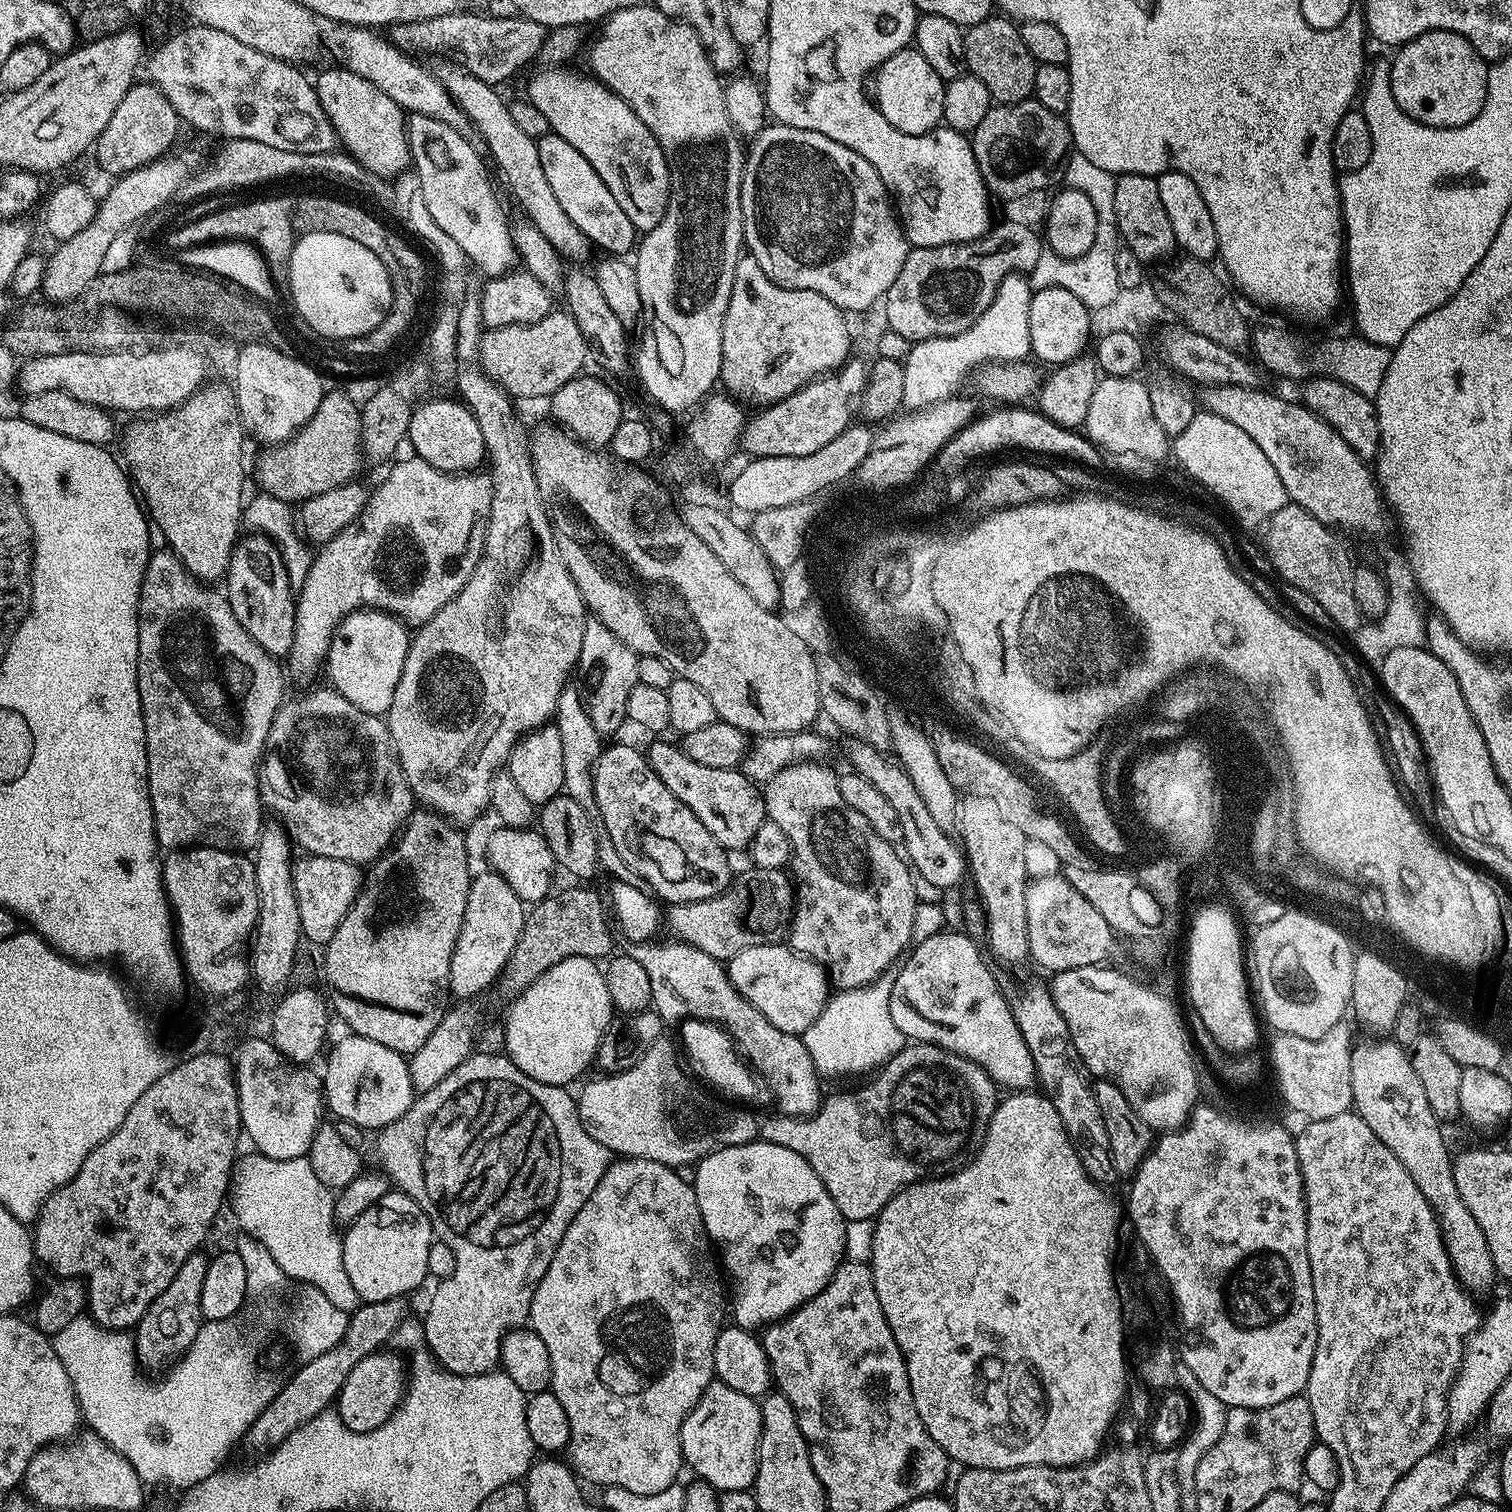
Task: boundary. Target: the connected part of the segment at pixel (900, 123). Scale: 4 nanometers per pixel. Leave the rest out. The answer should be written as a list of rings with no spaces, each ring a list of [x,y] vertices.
[[[914,46],[894,53],[881,64],[875,73],[878,82],[878,98],[875,102],[880,113],[902,134],[921,136],[932,131],[944,118],[945,80],[934,74],[926,58]]]

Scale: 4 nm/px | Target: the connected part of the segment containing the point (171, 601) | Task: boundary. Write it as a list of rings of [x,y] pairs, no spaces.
[[[163,550],[164,552],[153,551],[148,557],[148,565],[144,571],[142,578],[142,586],[140,587],[140,605],[138,606],[138,670],[136,671],[136,685],[138,686],[138,694],[140,695],[140,705],[142,706],[142,714],[144,715],[144,729],[146,730],[146,762],[148,763],[148,797],[150,798],[150,806],[152,807],[152,817],[154,818],[154,830],[156,831],[156,842],[161,849],[164,850],[183,850],[186,848],[217,848],[223,852],[239,852],[247,853],[249,850],[255,849],[260,830],[262,827],[262,819],[260,820],[260,812],[262,813],[262,805],[259,794],[259,778],[257,776],[257,767],[264,755],[265,744],[267,742],[267,734],[270,732],[271,723],[274,722],[275,714],[280,708],[282,701],[285,699],[284,693],[284,676],[286,680],[286,672],[283,667],[278,665],[277,657],[272,656],[266,650],[262,650],[262,646],[258,646],[258,642],[254,642],[254,638],[250,638],[250,634],[246,630],[242,630],[242,622],[238,622],[238,618],[234,618],[234,610],[228,605],[227,595],[215,592],[215,587],[205,586],[196,577],[191,576],[186,570],[186,566],[180,559],[171,552],[171,550]]]

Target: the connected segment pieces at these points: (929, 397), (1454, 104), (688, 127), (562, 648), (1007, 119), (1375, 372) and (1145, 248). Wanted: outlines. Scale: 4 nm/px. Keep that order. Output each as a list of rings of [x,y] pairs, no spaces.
[[[1012,273],[999,284],[998,294],[986,311],[981,314],[962,334],[942,338],[915,341],[903,359],[903,402],[905,411],[920,411],[930,405],[940,404],[955,397],[966,377],[968,379],[987,363],[1012,363],[1027,359],[1031,355],[1030,346],[1030,302],[1033,291],[1029,281],[1021,273]]]
[[[1427,32],[1408,44],[1399,45],[1395,52],[1396,57],[1391,57],[1390,60],[1392,93],[1398,106],[1407,116],[1431,128],[1457,128],[1478,118],[1486,102],[1489,65],[1465,36],[1459,36],[1456,32]]]
[[[638,2],[633,8],[619,8],[618,11],[607,17],[599,25],[599,28],[600,33],[597,34],[596,41],[592,45],[589,43],[586,48],[589,68],[587,68],[587,71],[601,84],[605,84],[614,94],[618,94],[618,98],[625,100],[634,110],[634,114],[638,114],[638,118],[642,118],[642,122],[646,122],[650,134],[654,134],[658,146],[662,146],[662,154],[666,158],[670,170],[670,198],[666,206],[666,214],[654,230],[643,233],[642,239],[634,252],[634,263],[638,274],[638,294],[642,294],[642,306],[644,307],[642,327],[639,329],[639,332],[641,331],[640,341],[637,344],[635,341],[634,344],[634,372],[636,368],[636,376],[640,379],[645,394],[656,403],[655,407],[657,409],[669,414],[677,414],[676,412],[684,412],[687,408],[693,407],[692,409],[695,409],[715,389],[712,387],[717,387],[720,379],[722,322],[726,318],[726,306],[730,302],[730,290],[734,286],[734,270],[738,266],[742,249],[745,247],[740,191],[742,190],[742,178],[744,177],[746,144],[735,126],[730,122],[730,114],[726,114],[726,98],[724,97],[721,73],[717,72],[716,67],[710,62],[710,58],[702,46],[702,38],[698,38],[698,34],[690,25],[676,19],[675,16],[662,14],[662,10],[658,10],[651,3]]]
[[[479,367],[459,369],[454,383],[460,387],[459,399],[467,404],[469,410],[474,414],[478,422],[478,430],[482,430],[482,442],[486,453],[487,463],[492,463],[490,475],[492,477],[492,509],[488,519],[488,529],[484,539],[484,552],[480,555],[478,566],[474,574],[462,586],[459,594],[434,618],[430,618],[425,624],[415,629],[408,645],[408,657],[402,666],[402,678],[398,678],[398,686],[394,690],[394,702],[390,702],[386,713],[389,736],[392,739],[392,748],[400,762],[402,774],[408,783],[413,796],[425,809],[439,812],[440,815],[448,817],[457,825],[465,826],[483,808],[489,807],[488,795],[490,794],[490,782],[496,773],[507,765],[508,755],[512,753],[513,746],[526,732],[533,732],[543,724],[549,723],[555,717],[558,698],[563,694],[569,683],[568,675],[580,664],[580,651],[582,650],[582,634],[584,633],[584,622],[586,609],[584,599],[566,566],[562,562],[560,552],[556,549],[556,539],[552,533],[552,527],[548,521],[548,515],[542,502],[542,494],[538,494],[538,478],[534,478],[534,466],[532,465],[532,452],[530,449],[530,436],[520,416],[516,413],[513,397],[509,396],[503,388],[494,383]]]
[[[1029,98],[1018,102],[1017,104],[996,104],[988,111],[986,118],[982,118],[982,122],[978,122],[978,126],[970,133],[972,149],[974,150],[974,158],[978,162],[978,170],[984,179],[984,185],[988,187],[989,193],[993,197],[996,196],[1000,200],[1020,200],[1023,196],[1032,196],[1035,192],[1044,192],[1047,188],[1052,188],[1057,183],[1058,185],[1064,179],[1064,168],[1067,166],[1068,158],[1074,152],[1072,143],[1072,132],[1068,129],[1068,121],[1063,115],[1054,110],[1046,110],[1046,106],[1039,104],[1035,98]]]
[[[1256,325],[1250,332],[1250,350],[1255,361],[1274,375],[1286,380],[1303,382],[1315,376],[1329,376],[1363,396],[1374,398],[1389,369],[1391,349],[1378,346],[1361,336],[1332,338],[1324,341],[1314,352],[1302,350],[1288,333],[1276,326]]]
[[[1126,172],[1116,176],[1114,189],[1114,214],[1123,247],[1138,254],[1145,266],[1151,265],[1151,260],[1167,261],[1177,251],[1176,239],[1170,226],[1170,218],[1162,207],[1156,177]]]

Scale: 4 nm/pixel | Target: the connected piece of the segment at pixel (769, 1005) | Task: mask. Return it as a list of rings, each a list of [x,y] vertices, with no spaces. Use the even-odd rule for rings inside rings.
[[[782,942],[775,944],[759,944],[747,947],[727,961],[728,980],[738,990],[739,994],[760,1014],[769,1019],[778,1030],[783,1030],[795,1036],[802,1036],[818,1018],[830,999],[830,978],[820,964],[814,963],[806,956],[798,955],[789,945]]]

